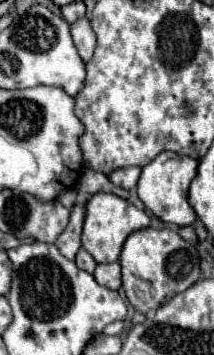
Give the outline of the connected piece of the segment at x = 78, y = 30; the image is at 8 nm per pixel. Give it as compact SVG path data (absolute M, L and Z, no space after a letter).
M83 17L83 19L77 19L75 23L71 23L71 35L73 35L75 47L81 55L81 59L87 63L93 55L93 49L95 49L95 33L91 29L89 19Z

